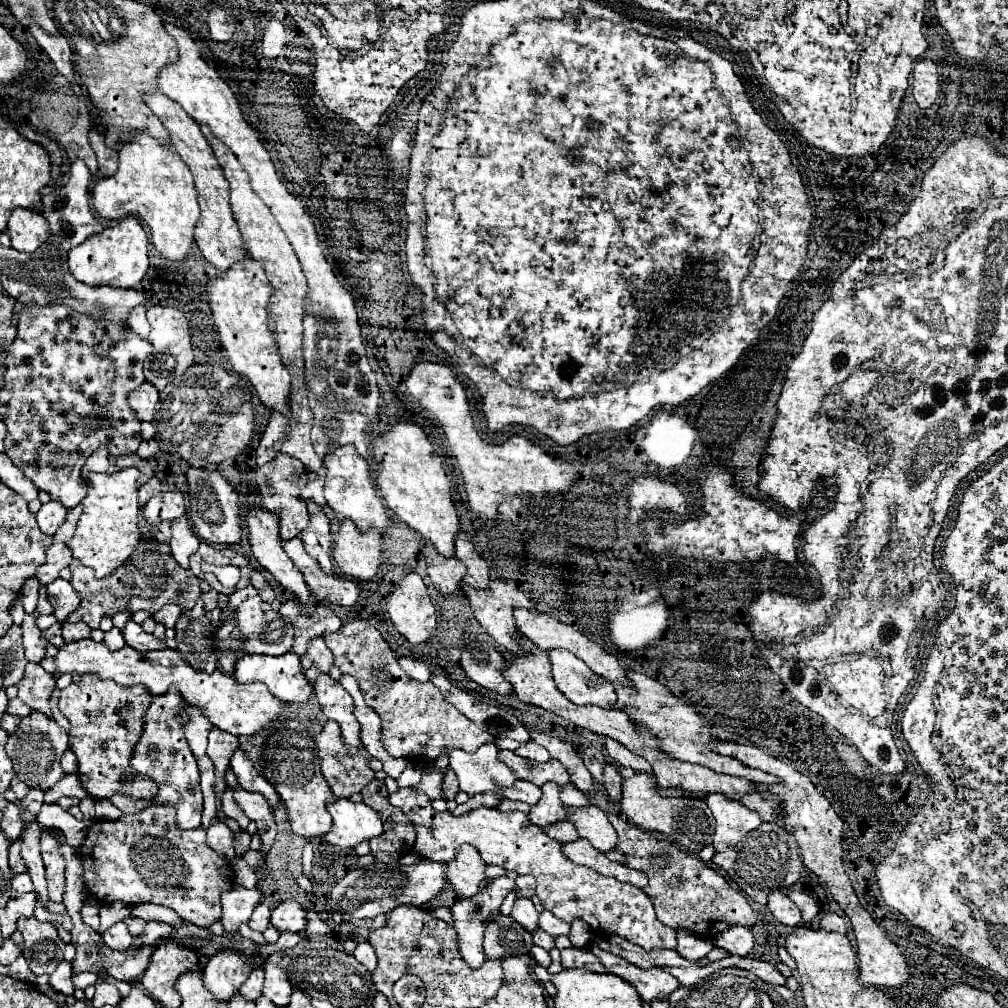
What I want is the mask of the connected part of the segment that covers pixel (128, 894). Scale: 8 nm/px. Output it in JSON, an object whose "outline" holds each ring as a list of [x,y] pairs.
{"outline":[[[168,803],[152,805],[136,815],[122,815],[116,821],[94,821],[86,833],[86,841],[80,847],[84,865],[84,885],[102,903],[124,901],[128,905],[158,903],[176,911],[184,921],[198,927],[210,927],[220,921],[222,907],[220,895],[232,889],[232,869],[224,857],[214,853],[206,845],[206,831],[202,827],[182,831],[176,827],[176,809]]]}

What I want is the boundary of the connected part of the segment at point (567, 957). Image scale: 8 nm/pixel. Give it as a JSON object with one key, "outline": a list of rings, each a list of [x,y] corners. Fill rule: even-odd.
{"outline":[[[564,949],[562,951],[562,965],[568,969],[568,967],[580,967],[580,969],[588,969],[588,971],[594,971],[594,973],[600,973],[604,971],[602,963],[588,951],[582,951],[582,949]]]}

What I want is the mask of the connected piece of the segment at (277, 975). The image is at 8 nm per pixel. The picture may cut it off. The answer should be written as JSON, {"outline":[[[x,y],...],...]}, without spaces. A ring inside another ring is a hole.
{"outline":[[[274,953],[268,957],[266,965],[264,965],[264,997],[268,997],[274,1005],[284,1007],[290,1003],[290,995],[292,995],[292,985],[288,983],[288,979],[284,979],[284,971],[280,971],[278,967],[278,959],[282,953]]]}

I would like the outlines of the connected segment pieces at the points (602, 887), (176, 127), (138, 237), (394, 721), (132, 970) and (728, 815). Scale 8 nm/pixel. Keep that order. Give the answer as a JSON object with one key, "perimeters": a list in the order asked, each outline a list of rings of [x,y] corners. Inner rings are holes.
{"perimeters":[[[[398,789],[390,793],[388,801],[398,807],[416,827],[414,849],[430,861],[448,861],[462,843],[474,845],[482,855],[486,865],[500,865],[506,871],[516,871],[518,875],[532,875],[538,883],[536,895],[546,911],[558,919],[572,923],[576,919],[586,921],[596,933],[618,935],[628,939],[642,949],[674,949],[676,931],[658,923],[652,901],[642,895],[642,889],[622,883],[614,877],[604,877],[598,871],[576,865],[560,855],[560,843],[548,839],[540,827],[528,823],[522,811],[504,813],[500,809],[478,807],[460,817],[450,811],[434,811],[430,799],[418,789]]],[[[160,91],[154,93],[144,93],[142,95],[144,103],[152,109],[152,113],[162,121],[166,131],[170,133],[170,141],[182,161],[188,165],[192,177],[194,177],[194,187],[198,193],[198,205],[200,205],[200,219],[194,229],[194,241],[200,247],[202,255],[218,269],[226,271],[232,263],[240,261],[246,257],[244,241],[240,239],[240,229],[236,227],[236,221],[232,219],[230,203],[228,203],[228,181],[224,179],[224,173],[220,171],[220,165],[216,163],[216,157],[212,155],[212,149],[208,147],[208,141],[204,141],[204,135],[200,135],[200,127],[188,113],[172,99],[162,95]]],[[[134,217],[122,219],[114,227],[106,227],[100,235],[92,235],[80,247],[68,251],[70,273],[86,285],[112,285],[134,287],[142,281],[149,269],[148,235],[142,223]]],[[[346,621],[336,633],[324,633],[322,639],[334,655],[334,665],[358,681],[368,707],[380,715],[382,745],[392,757],[436,761],[440,755],[450,755],[454,749],[472,753],[488,739],[494,739],[456,711],[434,683],[410,679],[398,665],[398,659],[384,637],[368,621]]],[[[72,917],[72,943],[76,945],[76,957],[72,961],[72,975],[78,975],[82,971],[90,971],[90,973],[104,973],[104,975],[110,975],[114,977],[116,981],[126,981],[126,979],[136,979],[144,973],[144,969],[148,967],[148,957],[152,953],[152,949],[146,949],[146,947],[132,947],[132,949],[126,949],[126,951],[114,951],[110,947],[106,947],[106,943],[100,939],[100,935],[88,927],[80,917]]],[[[712,793],[706,797],[706,803],[716,819],[714,829],[714,849],[724,851],[738,841],[744,839],[744,835],[760,825],[760,817],[752,815],[746,807],[740,807],[736,801],[724,799],[720,793]]]]}

